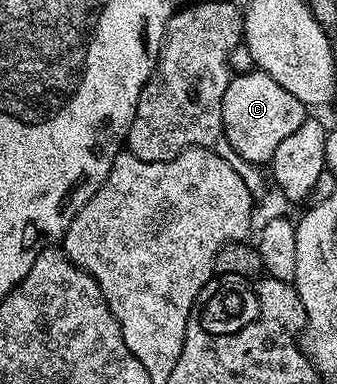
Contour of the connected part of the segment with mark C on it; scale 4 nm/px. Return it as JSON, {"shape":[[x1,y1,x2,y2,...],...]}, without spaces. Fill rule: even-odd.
{"shape":[[252,69,236,74,225,89,225,97,221,101,221,117,223,118,222,138,245,161,256,165,270,164,273,153,277,153,277,145,299,129,309,117,308,108,303,106,289,89,281,89,273,77,264,71]]}

